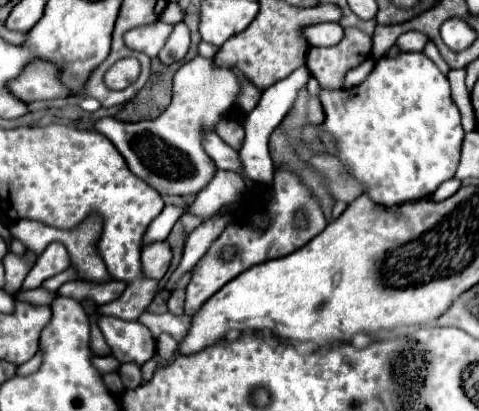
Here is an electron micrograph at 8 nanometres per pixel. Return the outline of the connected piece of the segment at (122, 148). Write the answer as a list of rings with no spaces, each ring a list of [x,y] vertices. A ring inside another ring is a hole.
[[[195,56],[175,72],[171,104],[159,118],[141,122],[101,118],[93,128],[107,136],[127,160],[131,172],[135,176],[141,176],[159,194],[199,194],[217,172],[215,162],[203,150],[203,134],[214,130],[215,124],[228,113],[236,100],[237,92],[237,78],[229,70],[215,68],[211,58]]]

